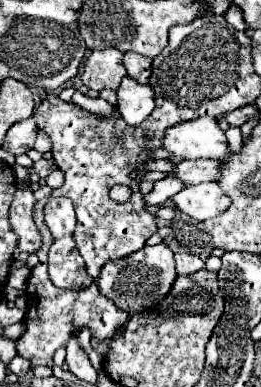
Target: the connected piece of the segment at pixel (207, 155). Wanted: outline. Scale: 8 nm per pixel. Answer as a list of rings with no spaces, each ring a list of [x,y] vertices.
[[[197,117],[165,129],[163,149],[179,159],[223,159],[229,151],[217,119]]]

